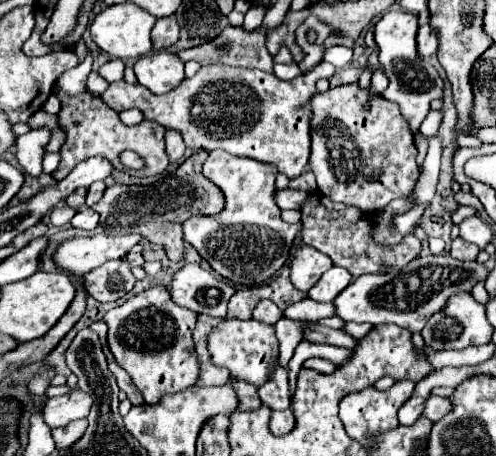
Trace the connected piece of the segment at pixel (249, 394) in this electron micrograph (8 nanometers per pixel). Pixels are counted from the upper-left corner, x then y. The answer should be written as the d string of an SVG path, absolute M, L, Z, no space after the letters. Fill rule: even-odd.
M229 379L229 385L234 389L235 393L238 393L238 409L258 409L262 403L256 395L256 387L246 383L246 381L238 381L235 379Z

